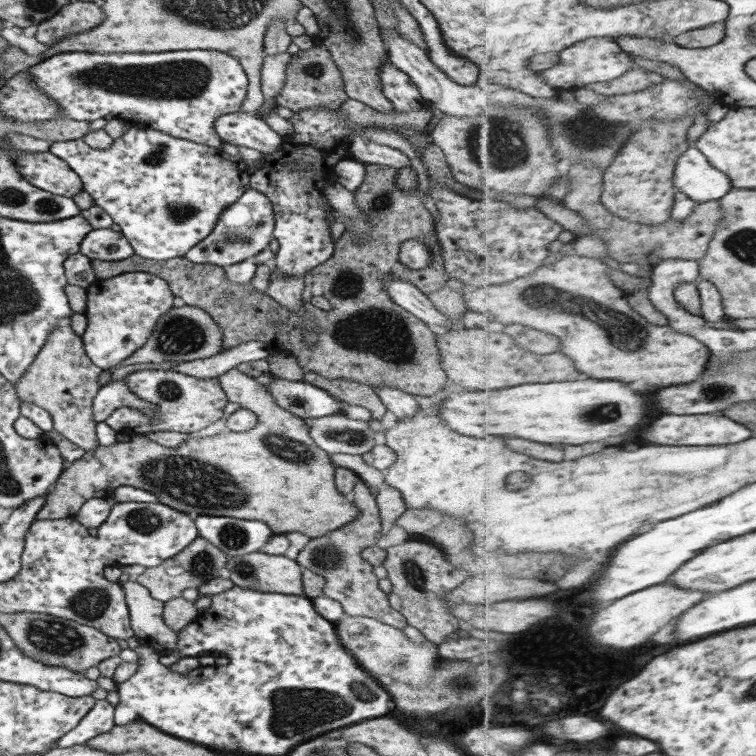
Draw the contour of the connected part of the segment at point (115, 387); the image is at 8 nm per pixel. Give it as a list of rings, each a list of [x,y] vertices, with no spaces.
[[[123,379],[109,380],[106,385],[100,385],[96,395],[92,398],[93,421],[95,421],[95,424],[104,422],[111,411],[120,406],[129,406],[129,408],[141,410],[149,418],[155,414],[155,405],[142,401],[133,393],[130,393]]]

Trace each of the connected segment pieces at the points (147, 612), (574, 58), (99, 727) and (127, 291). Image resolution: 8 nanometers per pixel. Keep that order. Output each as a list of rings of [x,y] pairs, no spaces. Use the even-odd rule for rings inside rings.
[[[133,579],[120,583],[120,586],[124,592],[124,600],[128,610],[130,628],[138,642],[155,649],[160,654],[173,652],[173,654],[179,656],[179,654],[177,654],[177,651],[179,650],[175,648],[177,632],[165,626],[162,620],[162,608],[164,603],[151,598],[147,589]]]
[[[591,38],[563,50],[560,54],[559,63],[540,74],[545,83],[559,91],[563,89],[574,90],[587,86],[587,84],[621,78],[636,66],[633,56],[623,52],[613,38]]]
[[[95,700],[91,710],[79,722],[55,741],[55,748],[65,748],[83,743],[98,734],[109,731],[114,722],[114,706],[107,700]]]
[[[145,272],[123,273],[108,279],[95,279],[86,287],[84,316],[87,320],[81,335],[83,350],[101,370],[119,365],[137,350],[151,334],[157,318],[172,306],[173,294],[162,278]]]

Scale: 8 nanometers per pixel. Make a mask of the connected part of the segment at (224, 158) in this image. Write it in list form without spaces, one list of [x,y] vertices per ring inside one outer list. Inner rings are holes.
[[[131,126],[104,150],[90,148],[80,139],[53,142],[48,146],[48,152],[77,174],[81,189],[91,196],[94,205],[102,208],[119,226],[119,232],[127,239],[133,252],[146,260],[164,261],[184,256],[211,232],[221,211],[233,204],[248,186],[248,168],[240,157],[172,137],[158,130]]]

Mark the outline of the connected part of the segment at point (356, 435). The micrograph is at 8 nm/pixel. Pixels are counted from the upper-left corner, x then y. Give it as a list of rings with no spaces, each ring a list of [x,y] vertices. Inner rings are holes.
[[[342,412],[319,418],[303,418],[307,433],[317,448],[330,454],[357,454],[369,452],[375,442],[375,432],[367,421],[348,419]]]

